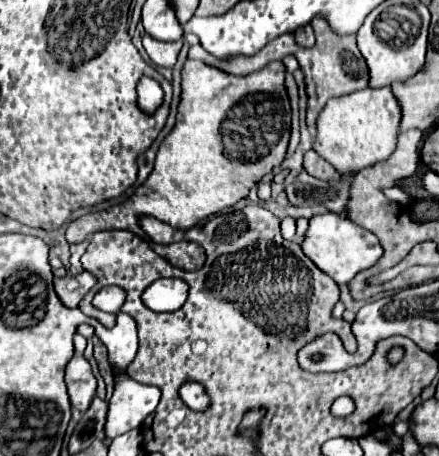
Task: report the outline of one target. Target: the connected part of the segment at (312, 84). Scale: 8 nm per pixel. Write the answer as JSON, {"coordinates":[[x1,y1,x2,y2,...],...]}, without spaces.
{"coordinates":[[315,17,310,24,313,26,313,31,315,31,317,43,311,49,295,47,293,55,297,57,299,67,301,67,303,75,305,75,307,125,309,125,311,131,315,131,315,119,317,119,319,111,323,109,323,105,327,103,327,99,349,95,349,93,353,93,357,89,365,89,369,75,367,75,365,59,359,55,359,49,355,45,355,35,349,35,349,37,335,35,322,17]]}

